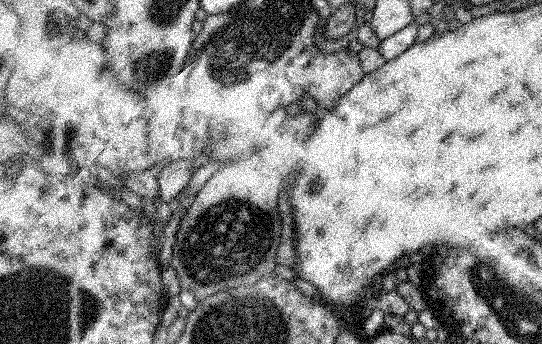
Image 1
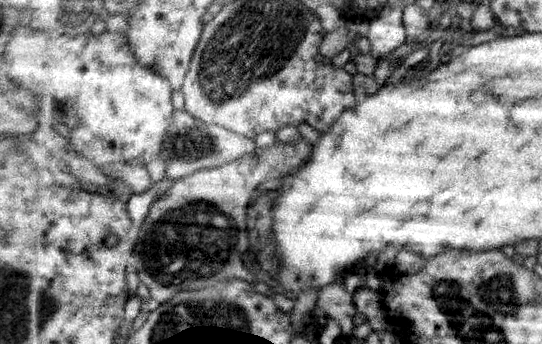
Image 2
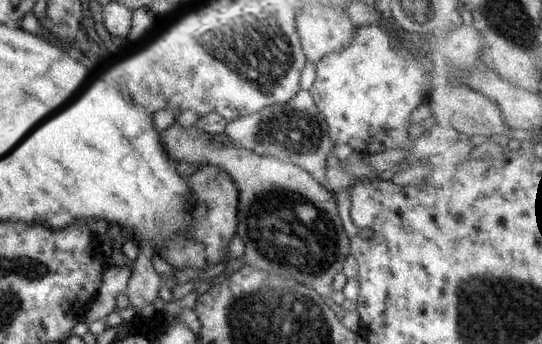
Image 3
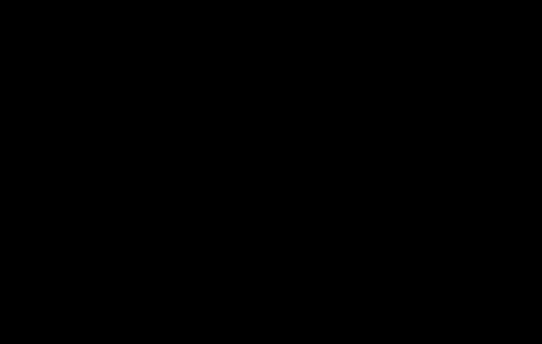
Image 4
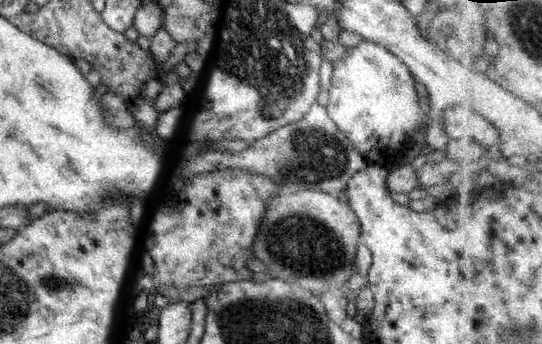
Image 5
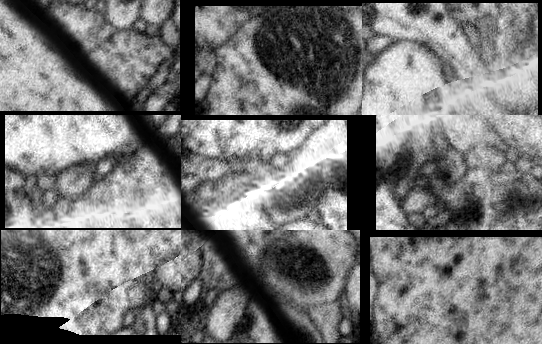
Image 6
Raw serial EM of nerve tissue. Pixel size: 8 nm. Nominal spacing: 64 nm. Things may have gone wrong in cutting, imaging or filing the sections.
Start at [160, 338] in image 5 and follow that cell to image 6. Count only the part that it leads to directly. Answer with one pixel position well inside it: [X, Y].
[225, 316]

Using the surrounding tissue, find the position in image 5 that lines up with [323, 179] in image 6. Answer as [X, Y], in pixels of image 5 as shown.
[345, 157]

